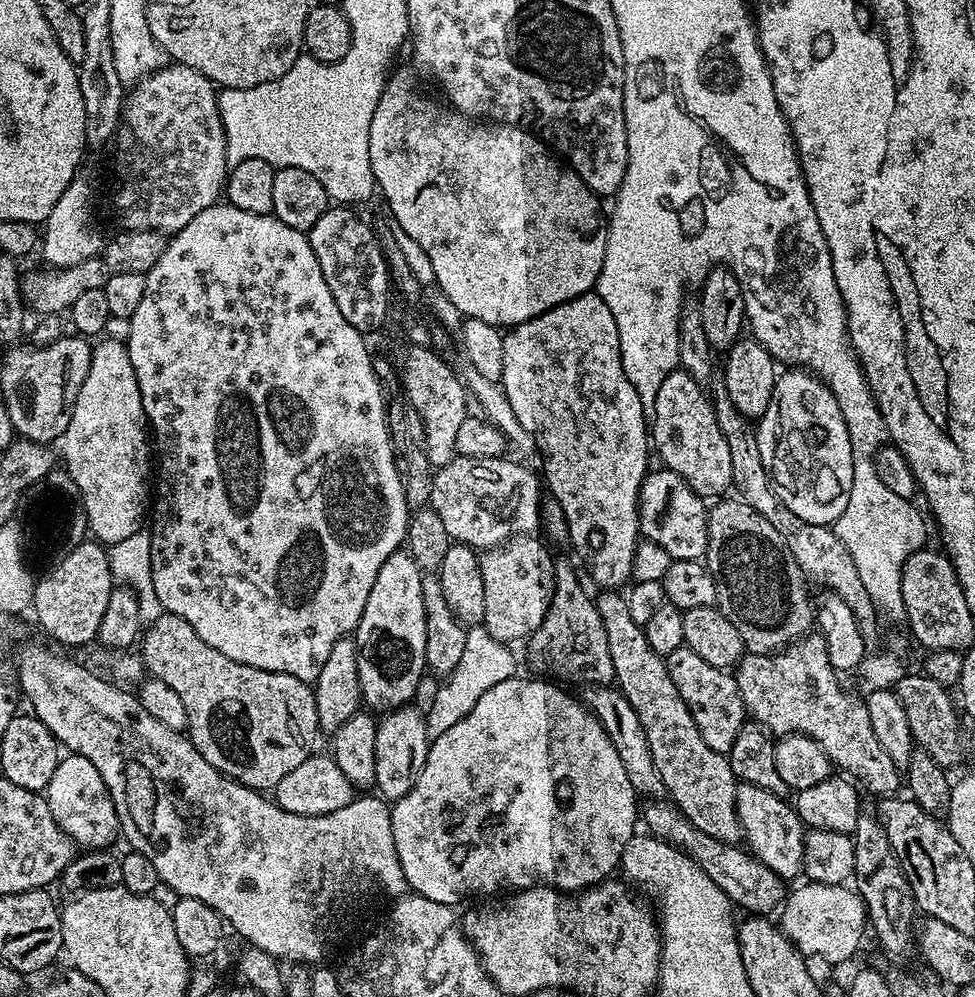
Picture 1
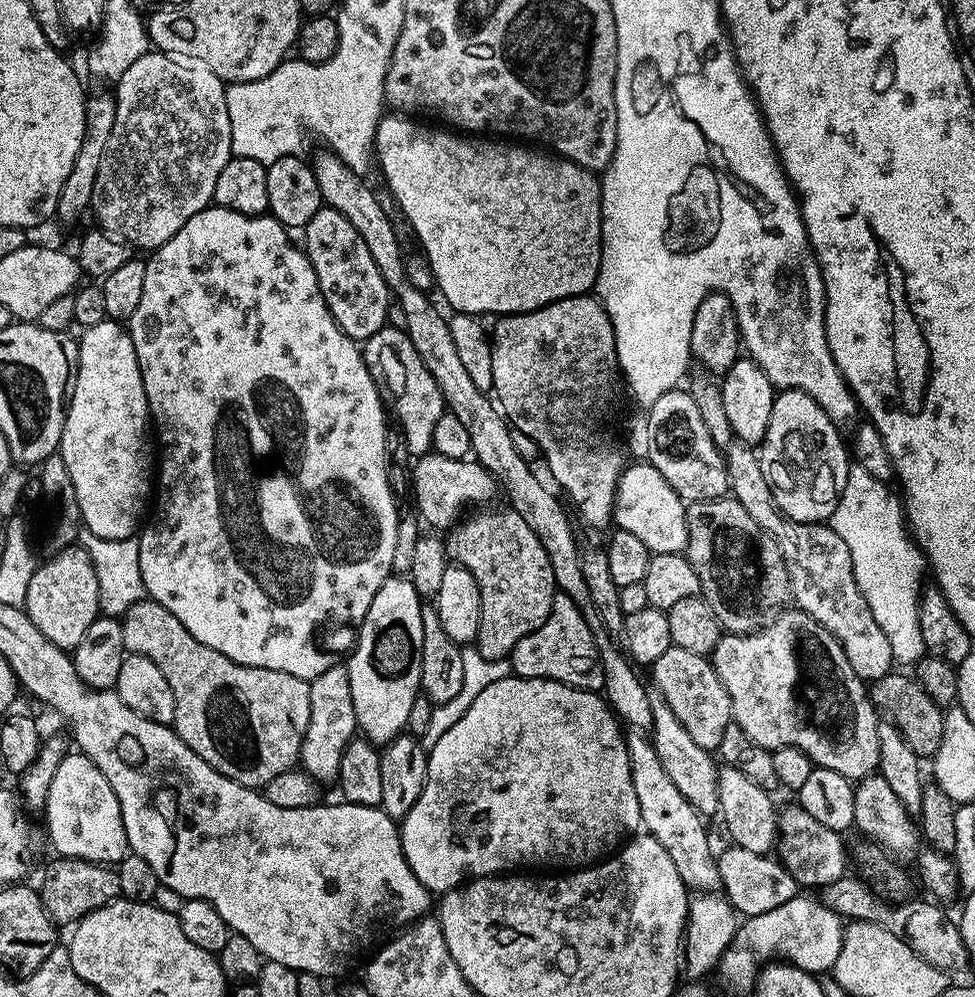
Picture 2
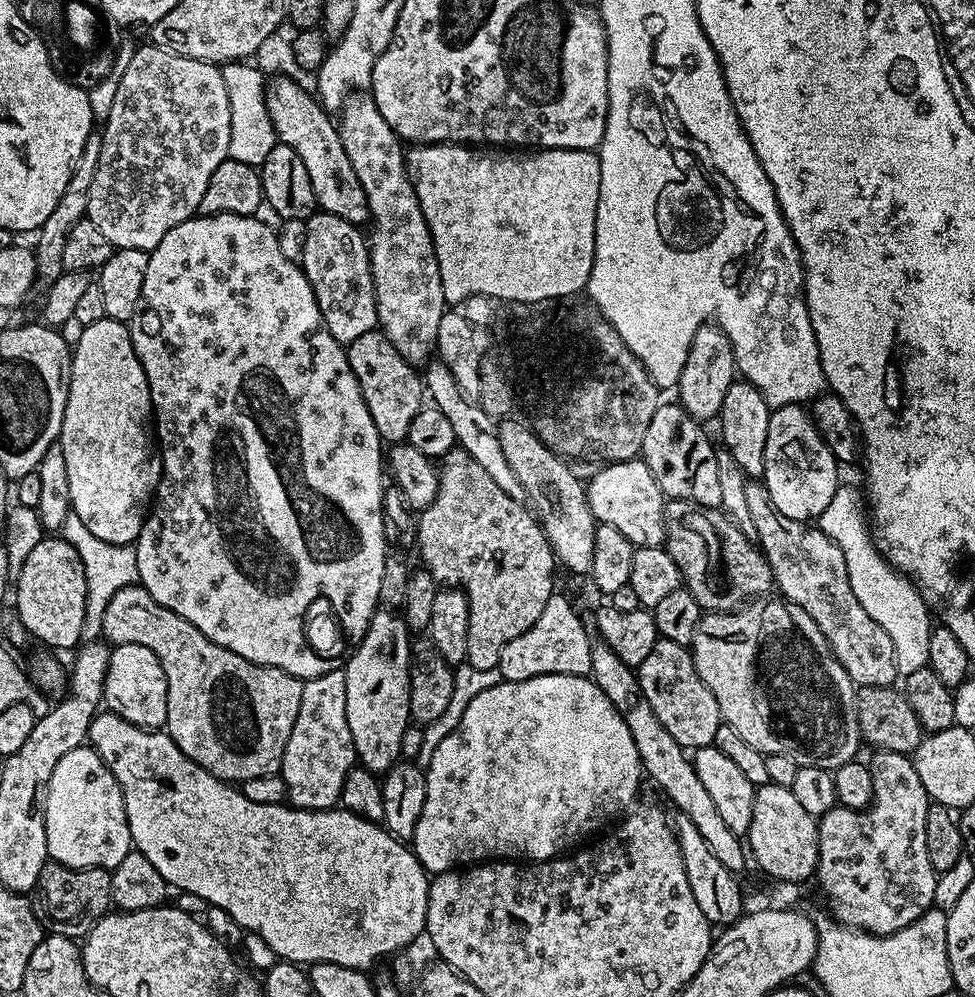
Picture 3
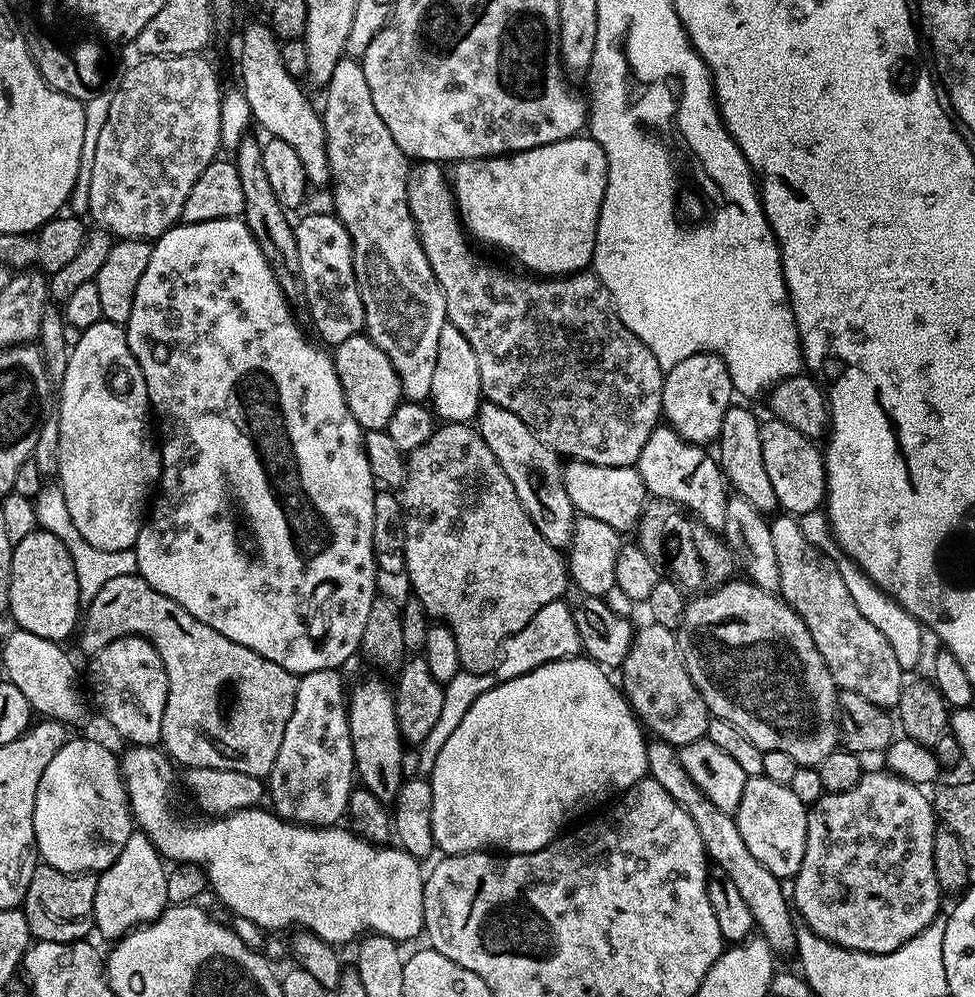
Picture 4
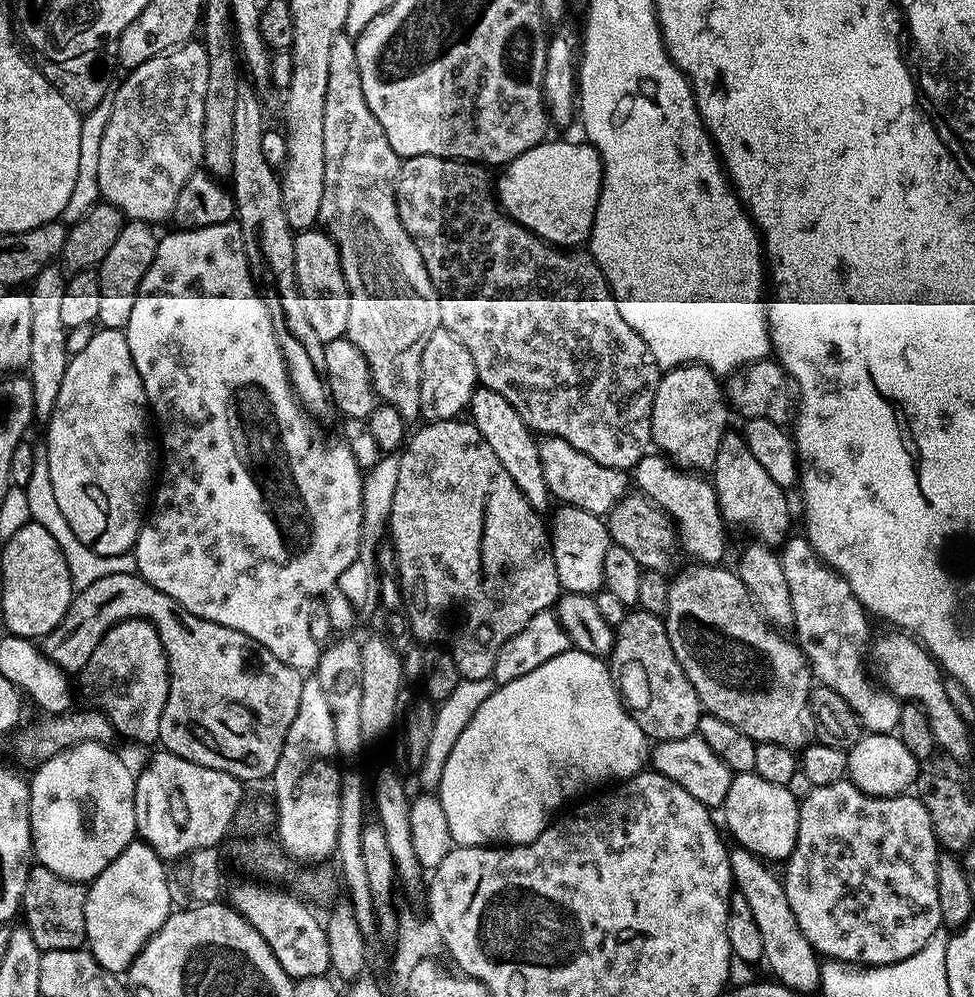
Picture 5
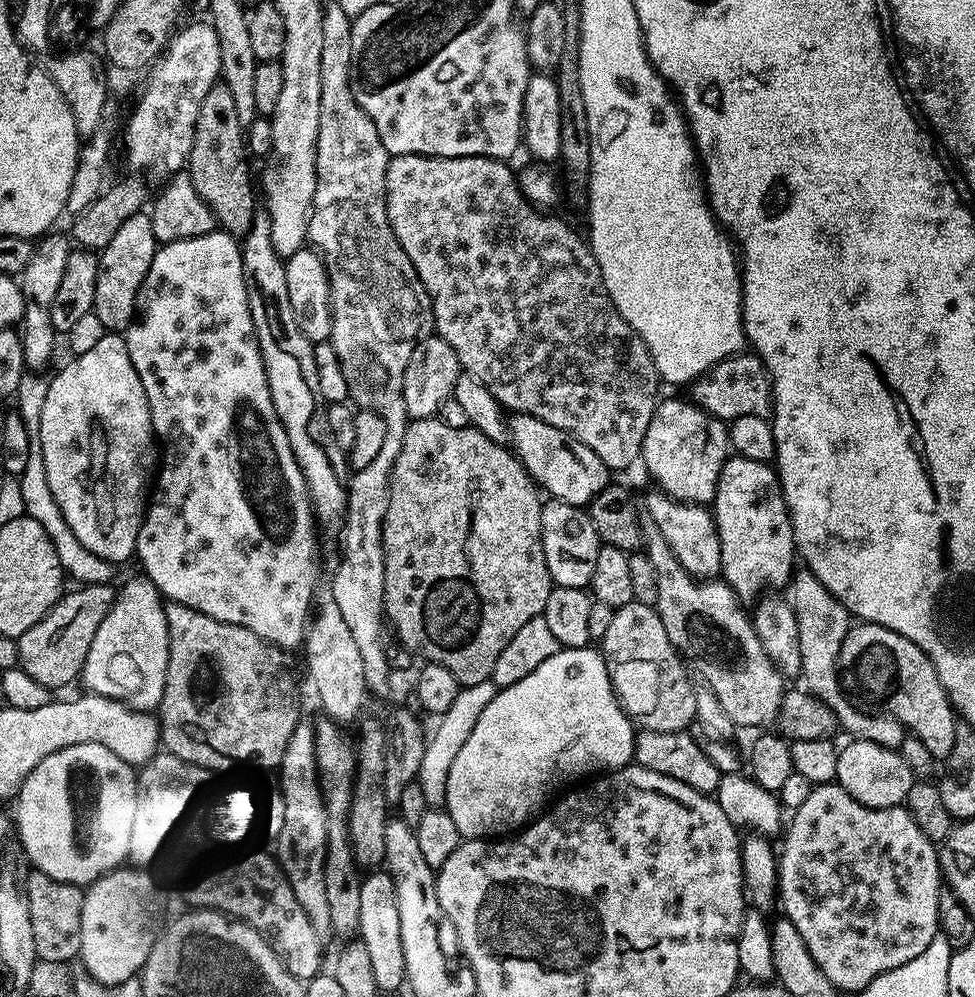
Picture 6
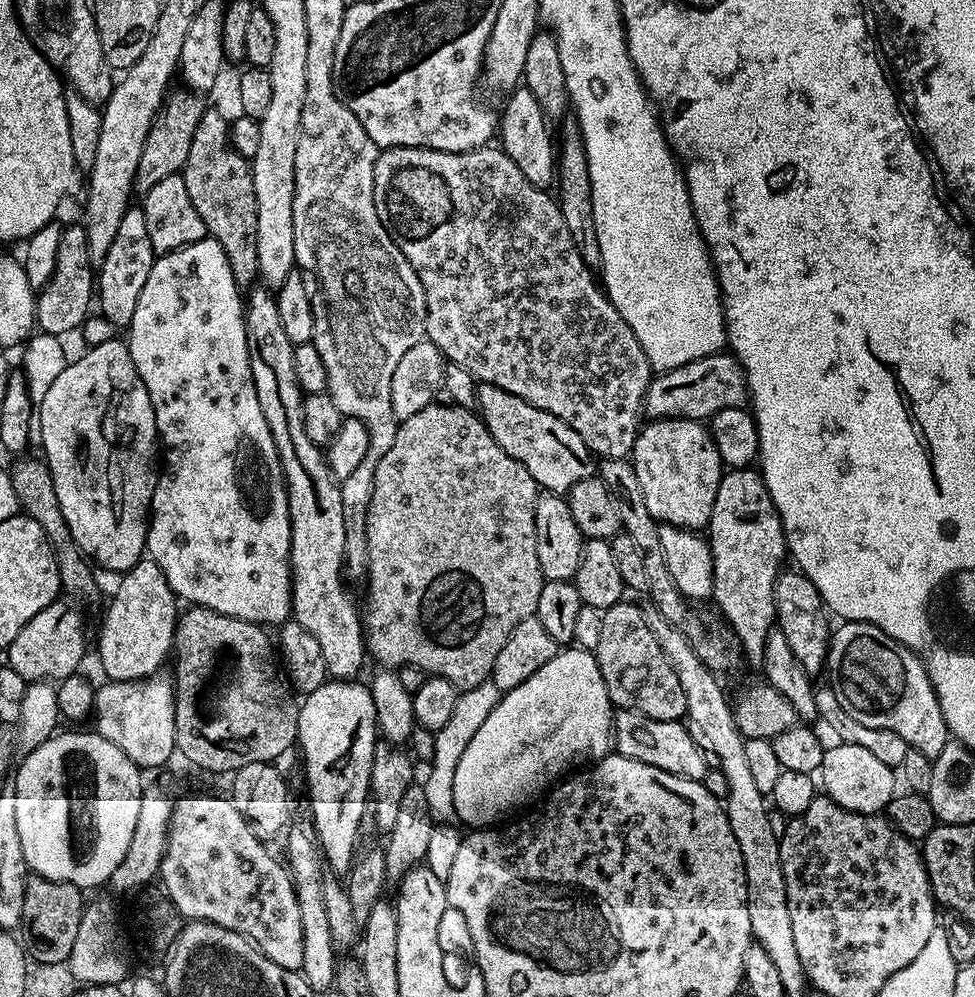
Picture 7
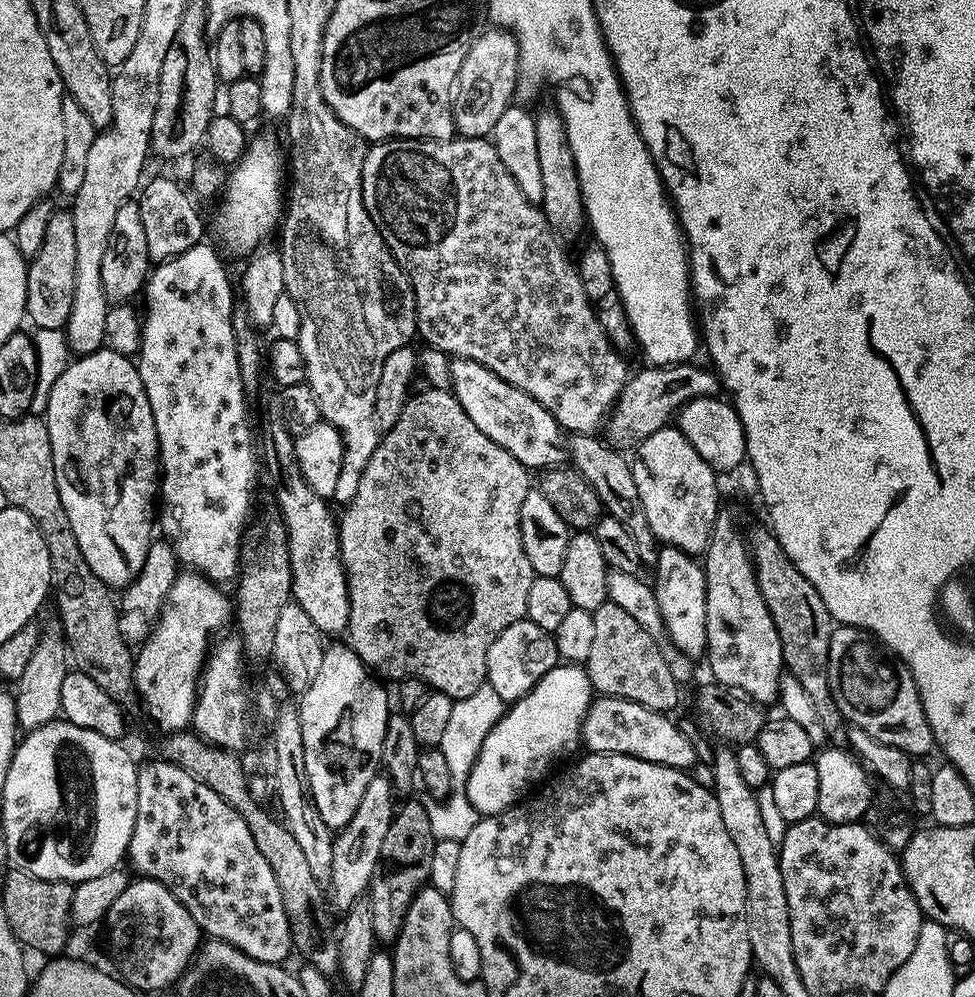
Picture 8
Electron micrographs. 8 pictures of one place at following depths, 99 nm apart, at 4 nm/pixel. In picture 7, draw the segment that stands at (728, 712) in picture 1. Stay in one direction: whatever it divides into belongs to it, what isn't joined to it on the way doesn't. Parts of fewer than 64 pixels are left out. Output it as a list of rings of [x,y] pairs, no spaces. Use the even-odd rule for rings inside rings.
[[[628,603],[603,609],[602,635],[594,649],[598,670],[602,670],[602,678],[608,687],[608,697],[613,705],[635,708],[655,720],[683,721],[686,694],[682,694],[682,682],[678,682],[678,674],[674,674],[662,646],[658,646],[658,638],[654,638],[646,618]]]

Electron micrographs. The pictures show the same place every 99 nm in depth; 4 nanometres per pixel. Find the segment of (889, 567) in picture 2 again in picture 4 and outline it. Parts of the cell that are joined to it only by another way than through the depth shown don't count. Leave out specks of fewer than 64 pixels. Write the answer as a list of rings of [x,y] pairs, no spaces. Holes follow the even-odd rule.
[[[823,511],[807,512],[799,518],[800,529],[806,538],[806,542],[810,542],[818,550],[822,550],[833,560],[838,566],[838,574],[842,574],[842,583],[845,584],[850,599],[854,602],[854,606],[858,606],[858,610],[866,618],[866,622],[872,623],[875,628],[886,637],[886,642],[890,642],[890,646],[894,649],[894,654],[898,657],[898,666],[906,674],[911,673],[911,668],[916,668],[920,664],[920,655],[924,652],[924,636],[925,629],[920,625],[910,613],[904,609],[900,603],[892,597],[886,595],[869,576],[863,572],[856,561],[847,556],[836,545],[836,539],[832,537],[832,528],[828,524],[827,515]]]

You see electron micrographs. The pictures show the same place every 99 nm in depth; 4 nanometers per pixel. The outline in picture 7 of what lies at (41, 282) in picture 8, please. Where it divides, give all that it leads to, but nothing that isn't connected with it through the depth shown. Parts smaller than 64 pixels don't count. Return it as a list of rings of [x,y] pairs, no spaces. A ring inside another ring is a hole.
[[[83,223],[67,225],[64,228],[64,233],[62,234],[62,240],[58,242],[58,258],[54,261],[54,274],[50,274],[50,282],[46,282],[46,286],[39,289],[38,295],[36,297],[36,322],[35,327],[39,329],[41,333],[46,335],[54,335],[59,338],[66,337],[67,332],[72,332],[84,319],[88,316],[88,311],[94,308],[94,265],[90,262],[90,246],[88,245],[88,229]]]

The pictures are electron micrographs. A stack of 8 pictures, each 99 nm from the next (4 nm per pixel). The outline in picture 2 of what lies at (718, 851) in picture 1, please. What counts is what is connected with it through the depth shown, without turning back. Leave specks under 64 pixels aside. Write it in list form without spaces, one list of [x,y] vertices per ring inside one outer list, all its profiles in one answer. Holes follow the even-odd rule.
[[[728,846],[724,853],[719,853],[718,874],[723,895],[729,905],[735,911],[737,908],[744,918],[766,914],[769,910],[782,906],[782,902],[790,902],[790,898],[798,894],[796,879],[784,869],[779,859],[771,855],[754,854],[754,850]]]

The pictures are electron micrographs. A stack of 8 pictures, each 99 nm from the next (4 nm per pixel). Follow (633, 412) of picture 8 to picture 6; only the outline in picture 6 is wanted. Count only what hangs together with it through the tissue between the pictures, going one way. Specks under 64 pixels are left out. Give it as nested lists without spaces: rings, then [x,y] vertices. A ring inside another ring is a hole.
[[[744,350],[735,356],[720,360],[711,370],[703,372],[698,379],[692,381],[690,399],[704,412],[725,422],[746,418],[746,414],[771,417],[772,385],[759,355]]]

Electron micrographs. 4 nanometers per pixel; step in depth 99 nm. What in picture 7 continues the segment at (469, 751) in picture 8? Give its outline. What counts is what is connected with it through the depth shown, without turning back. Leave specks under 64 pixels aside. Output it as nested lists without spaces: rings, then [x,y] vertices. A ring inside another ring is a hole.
[[[490,678],[482,681],[478,686],[463,689],[458,703],[454,706],[452,717],[448,719],[446,726],[442,726],[442,730],[435,733],[434,756],[430,761],[432,769],[429,770],[428,777],[422,780],[427,805],[434,821],[452,822],[456,820],[454,770],[458,770],[458,762],[462,758],[462,753],[466,751],[466,746],[470,746],[470,738],[474,738],[475,732],[482,727],[482,722],[486,722],[490,710],[494,710],[494,706],[498,706],[501,695],[500,688],[494,686],[494,682]]]

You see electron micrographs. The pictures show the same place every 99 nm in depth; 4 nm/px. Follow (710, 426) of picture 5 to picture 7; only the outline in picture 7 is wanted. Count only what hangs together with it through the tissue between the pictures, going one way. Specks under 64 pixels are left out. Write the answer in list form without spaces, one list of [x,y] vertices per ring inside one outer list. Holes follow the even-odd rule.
[[[667,419],[645,423],[636,435],[630,462],[634,466],[634,474],[638,474],[638,482],[646,498],[646,510],[650,510],[655,520],[676,528],[707,529],[714,510],[714,498],[718,498],[722,461],[711,431],[701,421]]]

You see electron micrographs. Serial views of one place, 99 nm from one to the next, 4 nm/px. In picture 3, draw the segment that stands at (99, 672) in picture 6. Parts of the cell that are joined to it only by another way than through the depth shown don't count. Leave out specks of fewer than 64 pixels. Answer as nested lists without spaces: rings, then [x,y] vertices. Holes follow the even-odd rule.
[[[117,644],[110,654],[104,683],[103,707],[139,728],[163,729],[166,725],[166,674],[158,654],[137,644]]]

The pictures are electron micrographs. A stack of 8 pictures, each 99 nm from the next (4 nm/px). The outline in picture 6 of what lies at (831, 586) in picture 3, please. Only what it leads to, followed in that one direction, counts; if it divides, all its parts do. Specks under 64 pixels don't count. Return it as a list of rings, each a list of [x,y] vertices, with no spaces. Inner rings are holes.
[[[807,570],[793,571],[786,588],[786,598],[791,602],[798,618],[798,646],[802,646],[802,670],[799,679],[803,687],[811,696],[830,706],[830,710],[836,715],[837,725],[843,731],[845,728],[852,740],[874,742],[878,746],[898,750],[906,735],[904,725],[893,716],[873,714],[857,706],[840,684],[842,642],[854,624],[846,606],[842,606],[842,602],[838,602],[838,598],[834,598],[834,594],[830,594],[830,590],[826,590],[826,586],[822,586],[822,582],[818,582],[818,578],[814,578],[814,574]]]

